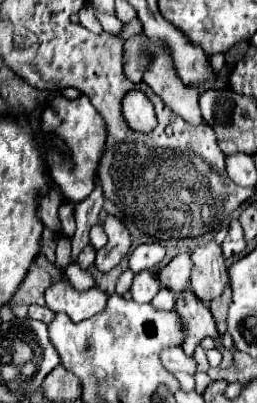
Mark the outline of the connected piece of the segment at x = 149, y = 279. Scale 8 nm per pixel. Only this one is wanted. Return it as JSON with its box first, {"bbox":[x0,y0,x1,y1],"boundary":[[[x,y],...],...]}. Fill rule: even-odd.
{"bbox":[131,271,161,303],"boundary":[[[141,271],[133,277],[131,293],[133,293],[133,299],[139,303],[151,303],[153,297],[159,293],[159,289],[161,289],[159,279],[151,271]]]}

